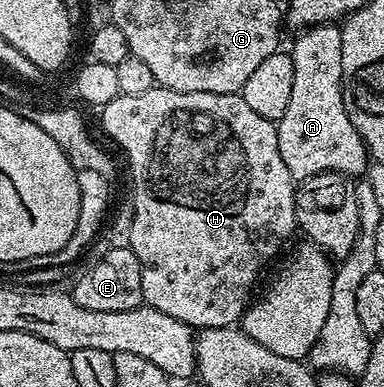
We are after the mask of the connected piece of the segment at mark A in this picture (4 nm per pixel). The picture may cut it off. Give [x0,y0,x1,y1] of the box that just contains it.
[276,24,366,184]

